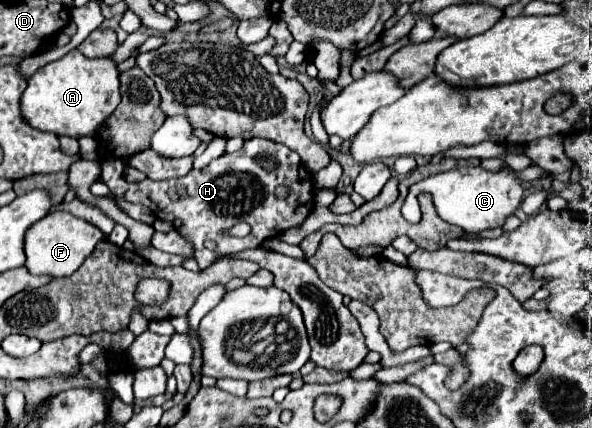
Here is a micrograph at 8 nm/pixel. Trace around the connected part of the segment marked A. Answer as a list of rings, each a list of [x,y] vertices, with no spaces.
[[[71,49],[65,57],[47,63],[29,79],[29,85],[21,97],[21,113],[25,121],[39,131],[79,139],[83,135],[95,135],[95,129],[107,121],[119,101],[121,91],[115,63],[109,57],[87,59],[77,49]]]

